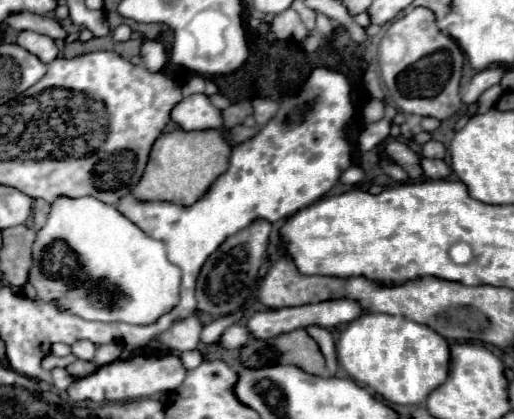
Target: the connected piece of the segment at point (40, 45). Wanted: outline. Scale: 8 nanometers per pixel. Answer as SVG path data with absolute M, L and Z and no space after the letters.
M21 31L17 35L17 43L21 47L25 47L27 51L31 51L33 55L37 55L43 63L51 63L59 53L59 49L51 37L35 33L35 31Z

